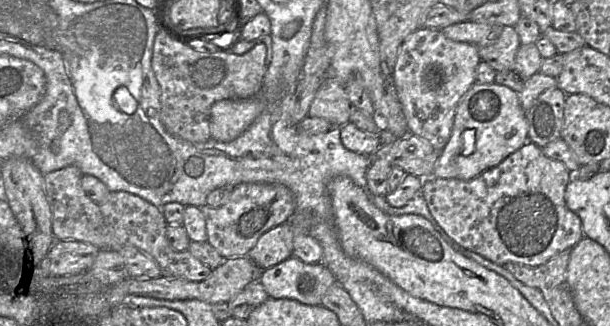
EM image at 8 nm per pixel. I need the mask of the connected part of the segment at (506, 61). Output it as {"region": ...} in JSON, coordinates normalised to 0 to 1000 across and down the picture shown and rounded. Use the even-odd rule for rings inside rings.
{"region":[[[826,77],[810,132],[784,144],[789,184],[798,190],[811,218],[843,215],[846,163],[854,141],[843,80]]]}

